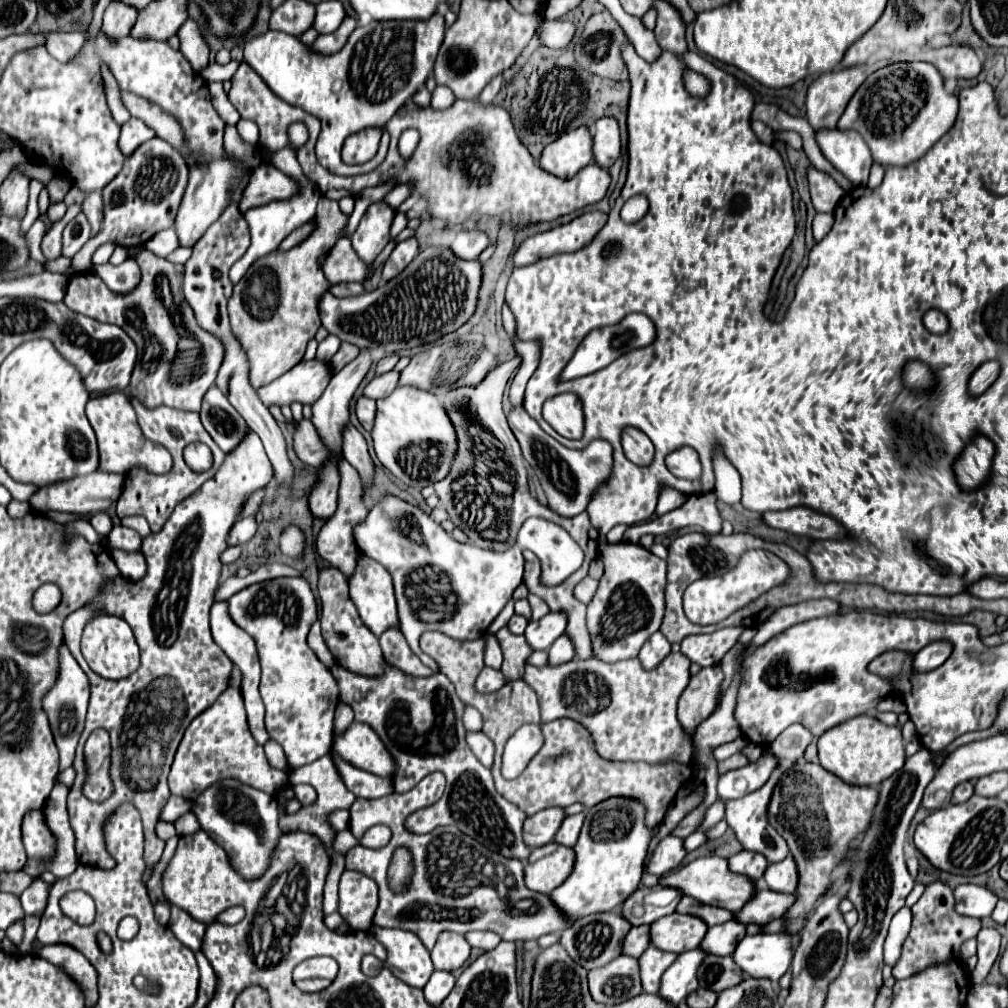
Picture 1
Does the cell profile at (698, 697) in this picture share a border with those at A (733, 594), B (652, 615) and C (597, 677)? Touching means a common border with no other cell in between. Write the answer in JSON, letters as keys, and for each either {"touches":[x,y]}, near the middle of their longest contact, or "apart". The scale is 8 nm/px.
{"A":"apart","B":"apart","C":{"touches":[676,711]}}

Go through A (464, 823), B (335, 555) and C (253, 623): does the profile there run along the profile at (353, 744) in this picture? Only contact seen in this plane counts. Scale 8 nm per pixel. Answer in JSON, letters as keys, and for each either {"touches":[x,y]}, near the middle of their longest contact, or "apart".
{"A":{"touches":[381,741]},"B":"apart","C":{"touches":[332,741]}}

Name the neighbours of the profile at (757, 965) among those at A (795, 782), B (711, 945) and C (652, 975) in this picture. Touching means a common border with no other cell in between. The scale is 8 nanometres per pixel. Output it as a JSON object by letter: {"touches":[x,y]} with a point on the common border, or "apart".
{"A":{"touches":[790,935]},"B":{"touches":[737,944]},"C":"apart"}

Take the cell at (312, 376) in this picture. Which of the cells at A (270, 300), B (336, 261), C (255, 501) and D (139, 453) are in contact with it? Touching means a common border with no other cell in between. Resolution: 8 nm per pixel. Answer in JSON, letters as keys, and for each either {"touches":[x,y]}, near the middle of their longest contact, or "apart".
{"A":{"touches":[279,376]},"B":"apart","C":"apart","D":"apart"}

